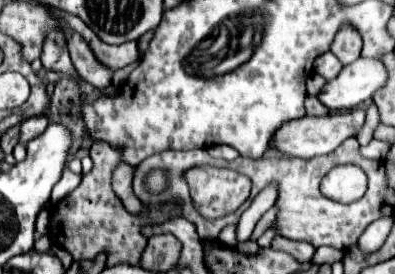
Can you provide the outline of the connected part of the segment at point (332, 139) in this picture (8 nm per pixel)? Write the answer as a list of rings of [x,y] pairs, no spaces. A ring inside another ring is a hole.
[[[349,110],[349,112],[333,112],[329,116],[305,116],[305,118],[297,118],[297,120],[289,120],[283,126],[279,126],[279,130],[273,132],[271,136],[271,150],[283,152],[287,156],[295,156],[295,158],[315,158],[315,156],[325,156],[331,154],[345,138],[355,136],[359,132],[359,128],[365,122],[365,110]]]

